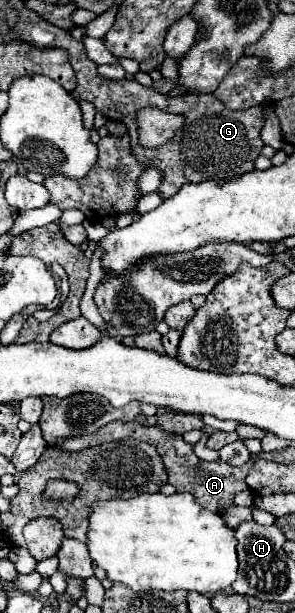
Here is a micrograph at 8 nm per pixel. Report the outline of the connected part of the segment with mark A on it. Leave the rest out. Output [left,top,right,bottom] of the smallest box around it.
[56,423,248,513]

